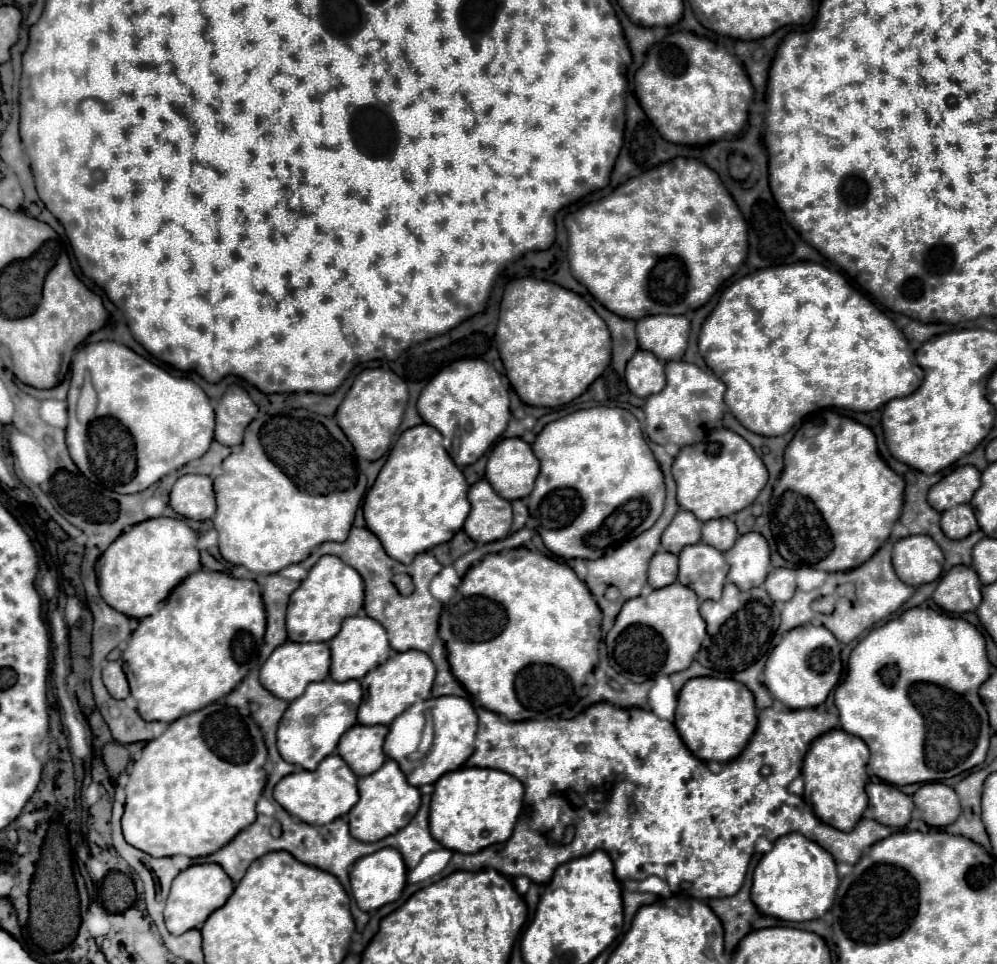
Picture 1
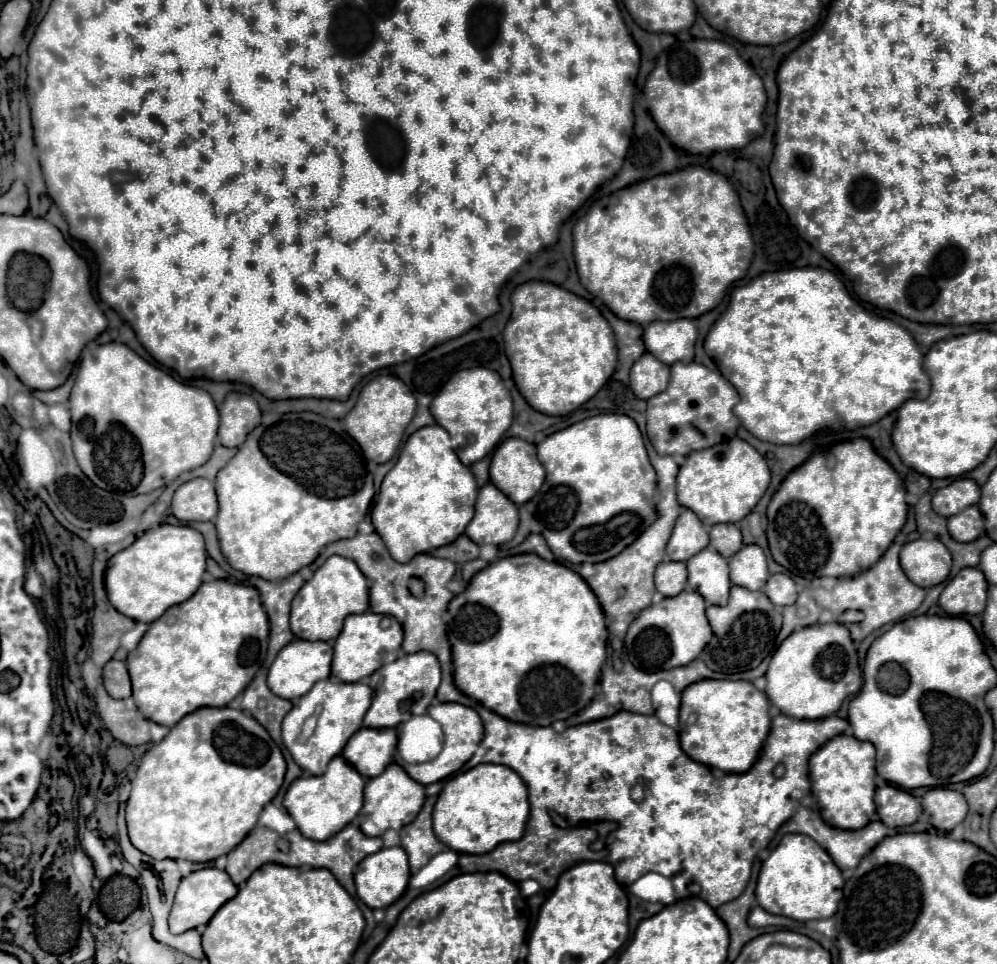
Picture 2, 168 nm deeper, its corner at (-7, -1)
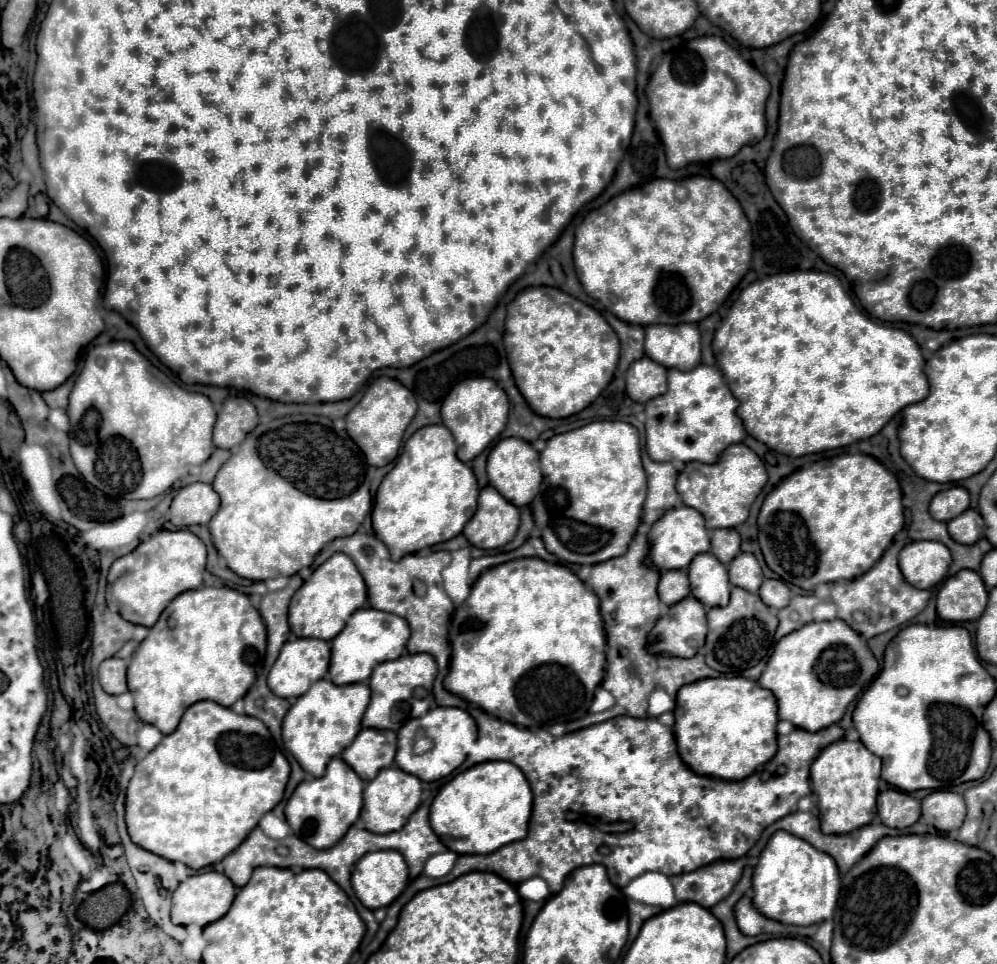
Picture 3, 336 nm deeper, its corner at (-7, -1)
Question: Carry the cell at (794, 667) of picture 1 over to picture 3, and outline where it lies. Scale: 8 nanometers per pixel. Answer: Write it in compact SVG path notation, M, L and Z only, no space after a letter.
M842 620L810 622L800 630L790 632L774 646L774 652L758 684L776 696L778 718L790 720L794 726L804 730L822 730L824 726L830 726L832 722L838 722L844 716L848 704L858 698L858 694L870 684L876 672L878 672L878 662L868 650L866 640L860 634L856 634L846 622Z

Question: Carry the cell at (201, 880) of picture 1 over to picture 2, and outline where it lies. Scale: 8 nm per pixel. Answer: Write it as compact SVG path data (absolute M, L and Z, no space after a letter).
M202 868L202 870L192 872L190 876L182 878L178 892L176 892L176 898L174 898L172 912L170 912L172 934L182 934L186 930L192 930L192 928L206 924L216 914L216 910L222 904L226 904L228 900L232 900L236 894L238 894L236 884L228 878L228 874L224 870L218 870L218 868Z

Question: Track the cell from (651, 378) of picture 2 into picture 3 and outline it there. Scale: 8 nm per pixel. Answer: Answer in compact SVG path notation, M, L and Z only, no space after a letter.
M648 356L636 360L626 372L626 392L636 402L648 402L666 390L666 368Z

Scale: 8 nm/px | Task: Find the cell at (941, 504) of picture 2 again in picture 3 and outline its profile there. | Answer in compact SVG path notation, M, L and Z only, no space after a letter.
M954 486L938 492L930 502L930 514L934 520L948 522L960 516L970 506L970 494L962 486Z

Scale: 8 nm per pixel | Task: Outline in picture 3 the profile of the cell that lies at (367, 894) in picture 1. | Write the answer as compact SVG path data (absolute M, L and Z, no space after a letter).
M378 850L364 854L352 872L352 886L360 902L370 908L390 906L408 884L408 866L400 852Z

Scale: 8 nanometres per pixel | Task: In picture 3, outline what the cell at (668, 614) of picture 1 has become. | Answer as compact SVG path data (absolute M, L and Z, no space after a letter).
M686 596L684 600L680 600L674 606L670 606L668 614L662 616L654 624L654 628L648 634L646 648L654 656L658 656L658 654L670 654L670 656L678 656L678 658L692 658L704 646L706 632L708 632L706 610L704 610L702 602L696 600L696 598L692 598L692 596Z

